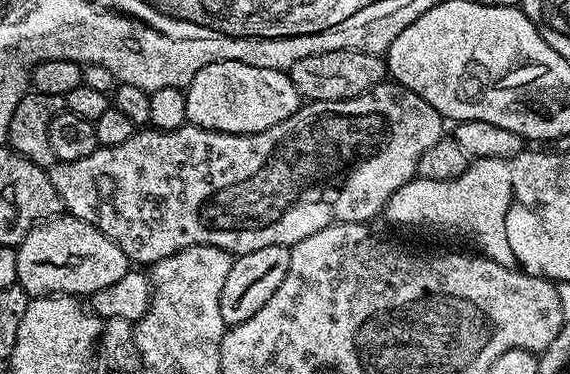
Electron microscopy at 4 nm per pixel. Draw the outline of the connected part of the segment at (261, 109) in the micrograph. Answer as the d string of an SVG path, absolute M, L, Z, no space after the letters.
M216 61L212 65L204 65L196 77L184 88L186 92L186 117L193 126L212 129L220 133L233 135L251 135L264 129L272 129L280 121L292 117L300 106L298 90L289 74L276 69L256 69L256 65L244 65L244 61Z

